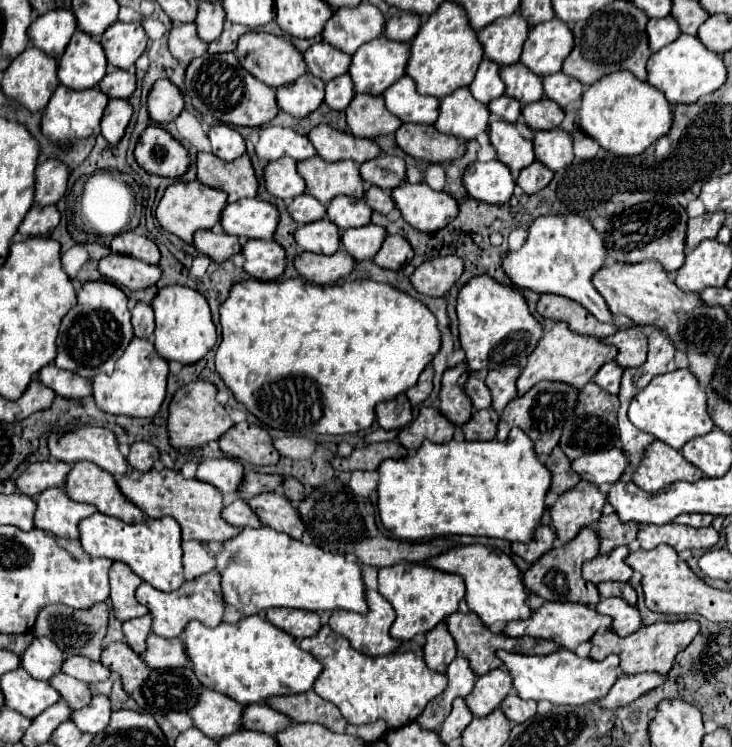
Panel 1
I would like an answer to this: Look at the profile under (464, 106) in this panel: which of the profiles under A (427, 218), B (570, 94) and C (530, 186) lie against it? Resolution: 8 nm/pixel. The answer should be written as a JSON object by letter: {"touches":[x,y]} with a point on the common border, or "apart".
{"A":"apart","B":"apart","C":"apart"}

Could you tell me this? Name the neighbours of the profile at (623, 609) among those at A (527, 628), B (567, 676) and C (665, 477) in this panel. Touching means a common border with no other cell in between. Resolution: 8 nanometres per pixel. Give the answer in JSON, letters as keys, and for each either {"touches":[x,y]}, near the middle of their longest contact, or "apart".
{"A":{"touches":[605,615]},"B":"apart","C":"apart"}

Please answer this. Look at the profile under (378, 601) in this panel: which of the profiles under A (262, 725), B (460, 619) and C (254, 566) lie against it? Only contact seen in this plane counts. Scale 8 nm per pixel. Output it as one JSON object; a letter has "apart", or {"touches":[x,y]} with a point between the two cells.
{"A":"apart","B":"apart","C":{"touches":[355,611]}}

